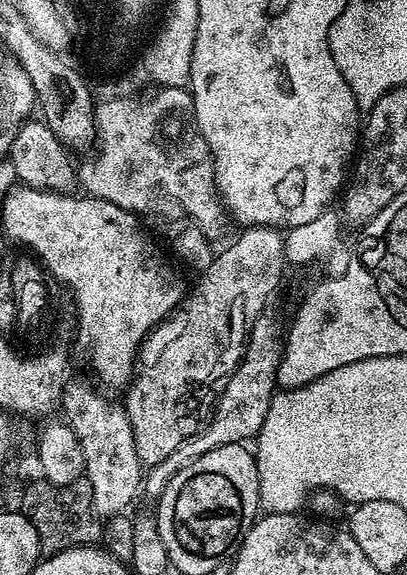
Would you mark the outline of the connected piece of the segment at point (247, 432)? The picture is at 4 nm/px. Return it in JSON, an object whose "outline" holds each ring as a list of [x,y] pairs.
{"outline":[[[264,312],[251,323],[243,358],[233,372],[229,384],[225,384],[223,395],[211,414],[207,428],[194,434],[189,440],[185,440],[181,448],[173,452],[173,456],[165,456],[161,464],[150,467],[146,471],[147,479],[141,482],[141,490],[143,486],[144,492],[151,497],[151,500],[159,499],[176,472],[188,466],[193,460],[205,456],[205,452],[213,452],[213,448],[221,448],[225,444],[243,444],[258,435],[261,424],[265,424],[271,399],[277,393],[279,361],[283,359],[284,339],[281,337],[281,326],[279,330],[278,324],[269,315],[270,313]]]}

